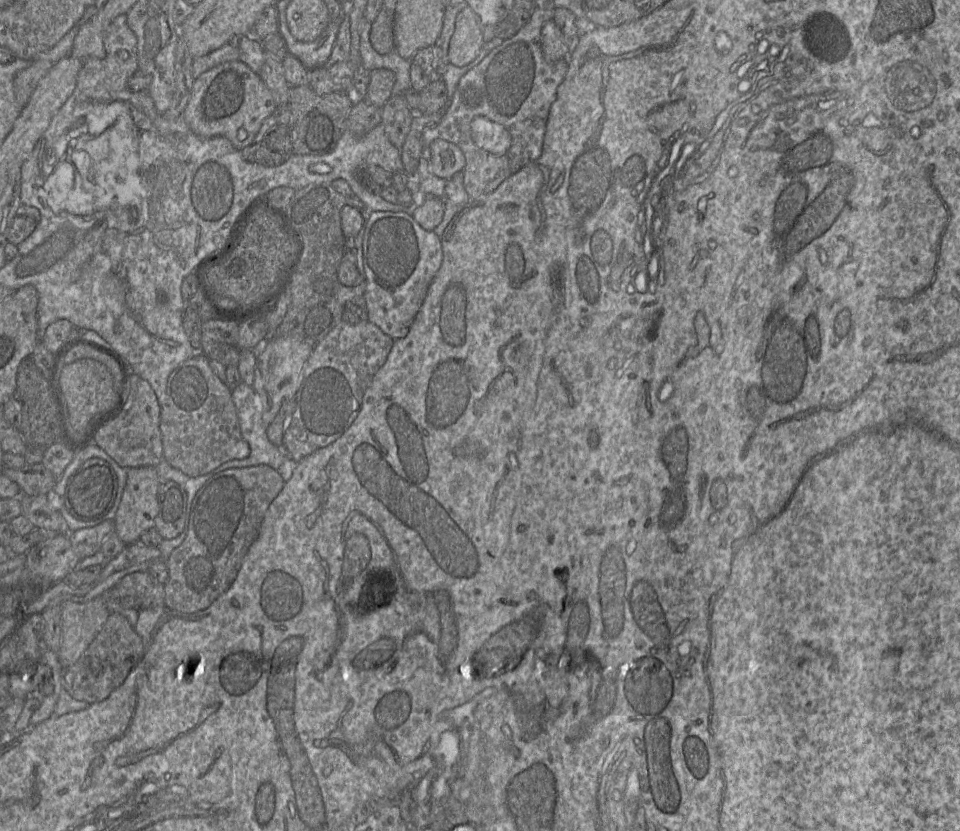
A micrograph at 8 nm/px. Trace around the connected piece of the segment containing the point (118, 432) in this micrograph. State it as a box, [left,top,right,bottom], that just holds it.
[94,371,163,468]

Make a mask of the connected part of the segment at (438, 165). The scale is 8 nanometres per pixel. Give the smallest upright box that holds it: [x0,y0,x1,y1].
[430,139,466,180]

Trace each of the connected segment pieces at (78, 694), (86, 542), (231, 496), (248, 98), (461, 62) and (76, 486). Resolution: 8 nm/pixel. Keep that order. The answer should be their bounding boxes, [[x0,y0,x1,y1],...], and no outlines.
[[62,612,145,704],[68,520,114,559],[164,465,285,613],[183,60,277,151],[449,5,484,67],[63,457,117,521]]

